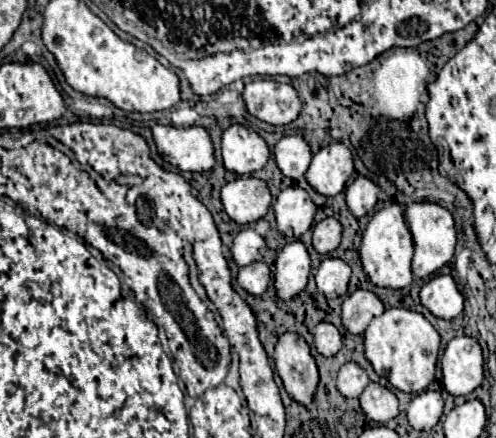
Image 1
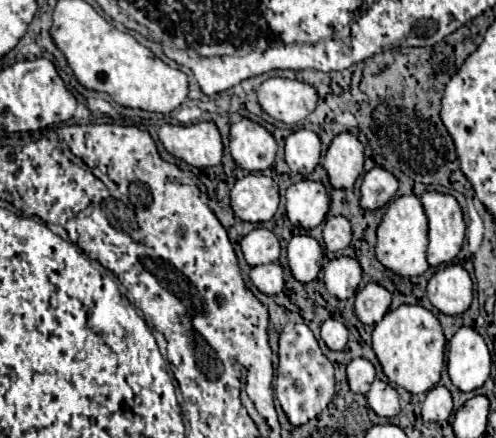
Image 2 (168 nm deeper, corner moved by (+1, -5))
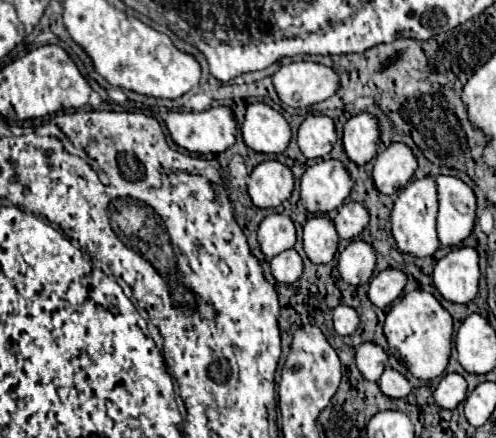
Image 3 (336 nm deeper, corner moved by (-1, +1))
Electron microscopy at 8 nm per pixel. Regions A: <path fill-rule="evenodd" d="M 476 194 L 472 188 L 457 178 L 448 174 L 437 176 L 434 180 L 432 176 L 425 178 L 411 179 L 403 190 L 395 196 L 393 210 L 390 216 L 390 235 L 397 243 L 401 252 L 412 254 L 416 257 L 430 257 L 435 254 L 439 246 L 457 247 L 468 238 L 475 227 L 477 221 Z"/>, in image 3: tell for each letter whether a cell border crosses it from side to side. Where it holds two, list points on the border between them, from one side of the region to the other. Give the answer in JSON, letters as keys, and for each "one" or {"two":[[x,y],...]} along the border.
{"A":{"two":[[435,180],[438,199],[436,233],[441,245]]}}

